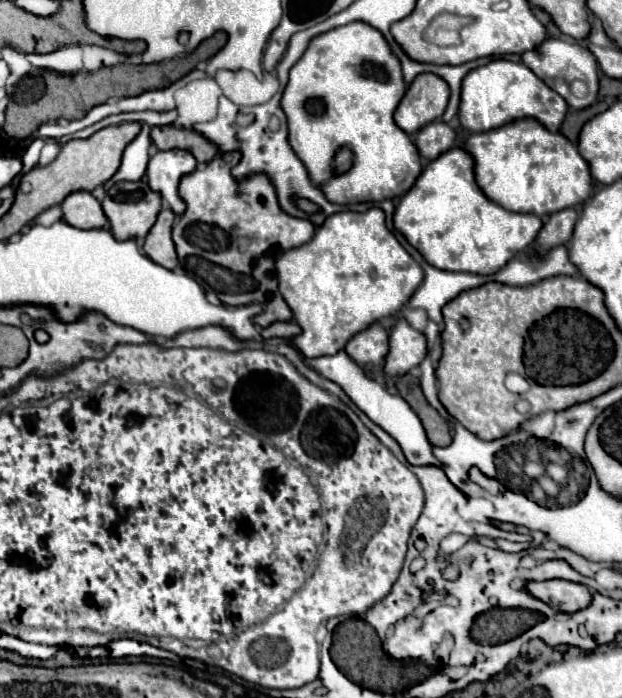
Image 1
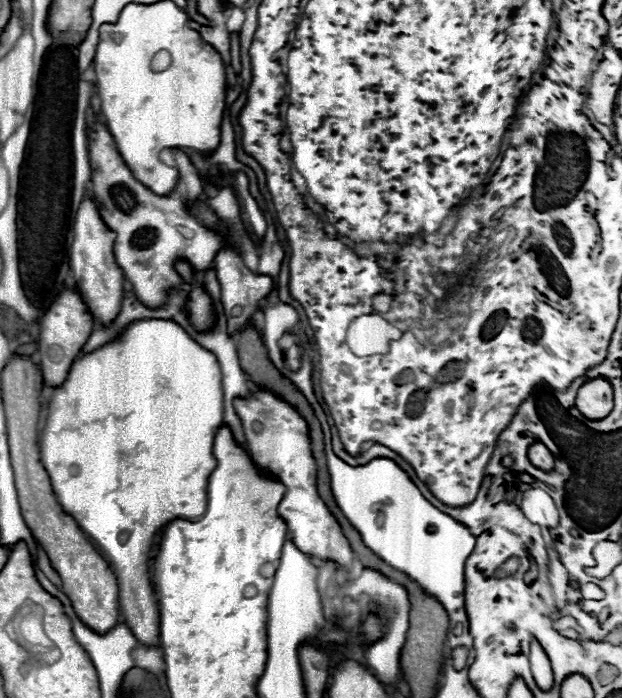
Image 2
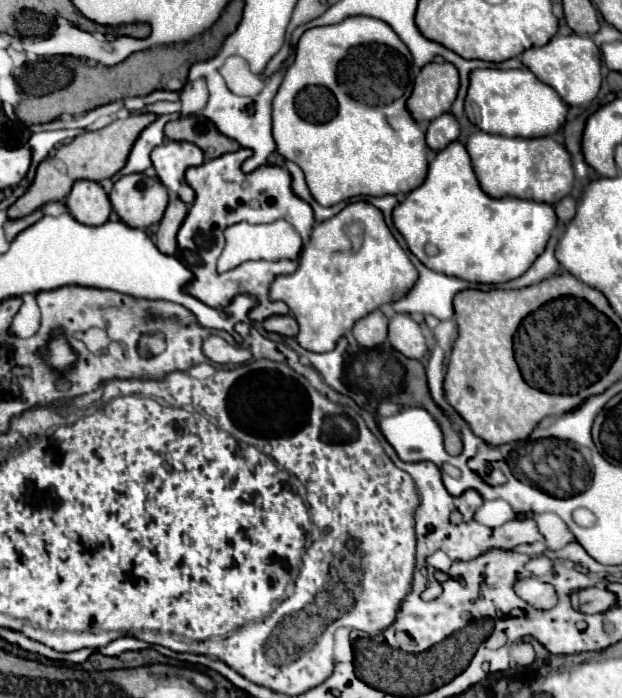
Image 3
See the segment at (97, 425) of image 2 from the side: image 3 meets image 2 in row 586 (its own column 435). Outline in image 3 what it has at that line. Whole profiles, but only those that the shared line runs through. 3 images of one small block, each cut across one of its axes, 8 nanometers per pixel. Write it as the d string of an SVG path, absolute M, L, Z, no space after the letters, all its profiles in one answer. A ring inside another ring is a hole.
M442 114L430 122L430 126L426 130L426 144L434 152L440 152L450 142L458 140L458 136L460 136L460 126L458 126L456 118L452 114Z

